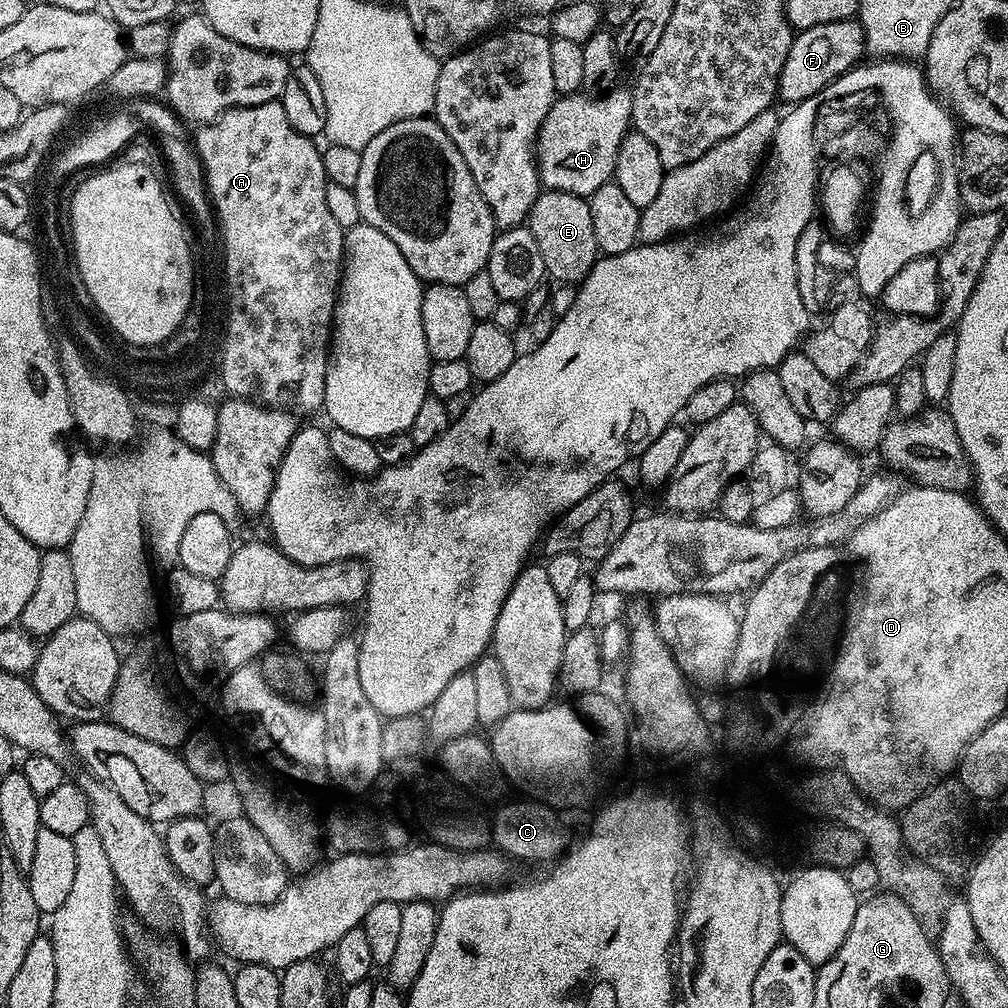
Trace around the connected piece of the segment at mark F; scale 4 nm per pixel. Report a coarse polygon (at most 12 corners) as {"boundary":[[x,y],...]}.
{"boundary":[[859,19],[793,35],[776,87],[800,104],[865,59]]}

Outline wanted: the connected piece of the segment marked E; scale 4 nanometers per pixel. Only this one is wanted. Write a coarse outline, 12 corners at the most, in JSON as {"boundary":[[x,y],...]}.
{"boundary":[[541,191],[526,226],[545,273],[579,285],[600,247],[585,197]]}

